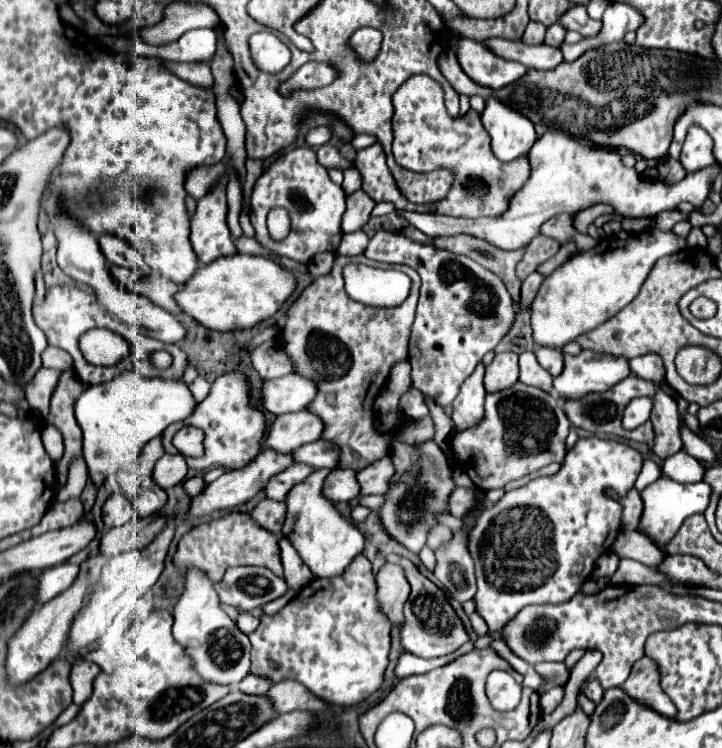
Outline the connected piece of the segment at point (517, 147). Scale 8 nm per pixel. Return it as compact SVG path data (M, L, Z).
M488 99L482 111L482 123L492 137L492 151L500 161L512 161L530 151L536 141L532 121L502 101Z

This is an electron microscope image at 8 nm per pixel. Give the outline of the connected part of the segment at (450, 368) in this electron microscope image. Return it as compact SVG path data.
M378 231L364 255L382 263L410 265L422 277L420 309L416 311L408 347L412 385L432 397L440 407L452 405L462 381L504 339L514 323L514 303L502 279L470 257L454 255L434 245L420 245L390 231Z

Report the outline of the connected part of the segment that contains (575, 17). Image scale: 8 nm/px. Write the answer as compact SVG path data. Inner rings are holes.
M572 5L566 13L560 15L560 21L558 23L564 29L578 31L582 35L596 35L600 31L600 27L602 27L600 21L594 21L594 19L588 17L584 5Z

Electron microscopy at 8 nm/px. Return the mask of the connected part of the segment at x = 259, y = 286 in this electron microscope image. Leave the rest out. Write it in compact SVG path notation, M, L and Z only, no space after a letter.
M238 253L232 257L220 257L210 265L200 265L186 287L176 293L176 303L186 315L194 317L208 329L252 329L276 315L296 291L296 285L298 281L294 273L268 257Z

